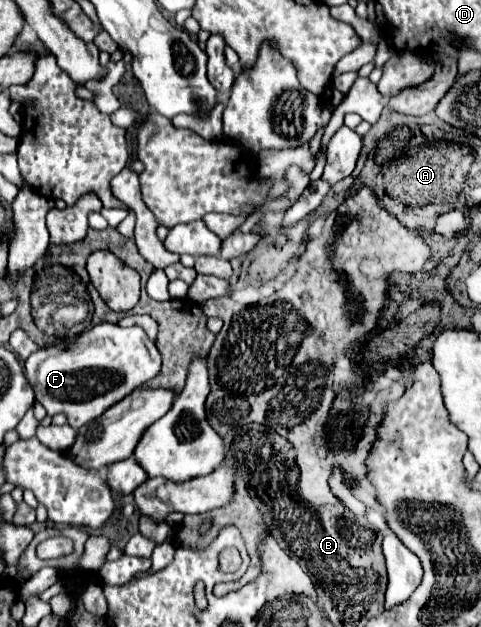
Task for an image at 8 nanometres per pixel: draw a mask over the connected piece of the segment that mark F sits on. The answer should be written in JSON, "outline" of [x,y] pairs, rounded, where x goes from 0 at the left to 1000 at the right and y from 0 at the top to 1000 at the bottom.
{"outline":[[[206,517],[181,530],[173,530],[152,549],[119,549],[77,558],[52,574],[52,603],[73,622],[73,638],[81,638],[102,663],[114,663],[123,657],[139,660],[143,676],[152,683],[168,683],[173,676],[189,673],[193,667],[210,663],[231,644],[260,635],[268,625],[326,600],[335,590],[335,568],[322,555],[322,545],[314,545],[289,520],[252,523],[243,517]]]}

